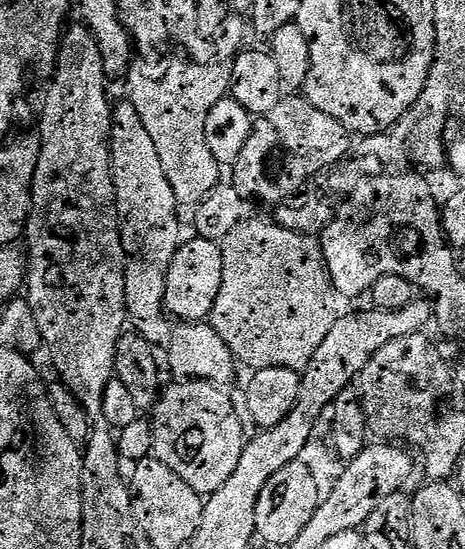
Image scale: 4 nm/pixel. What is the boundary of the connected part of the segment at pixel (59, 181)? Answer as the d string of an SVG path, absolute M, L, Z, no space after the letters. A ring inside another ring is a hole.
M78 25L73 27L71 31L68 29L62 39L61 51L57 58L57 69L54 71L54 73L56 72L55 83L52 84L51 91L47 94L47 103L43 106L43 119L40 120L39 127L37 127L37 133L40 140L43 141L43 147L37 164L35 183L31 186L31 216L27 220L25 231L25 243L27 242L27 250L25 249L27 257L25 262L25 297L32 308L33 316L37 320L37 325L43 337L43 346L47 350L48 348L51 349L51 358L55 361L55 370L63 377L60 378L62 385L66 386L67 391L79 401L81 408L84 410L87 402L105 400L105 387L109 384L109 380L115 377L117 344L128 325L129 315L127 301L125 300L127 257L123 254L123 245L119 235L119 215L115 212L115 189L111 179L111 112L113 106L110 101L107 103L108 83L103 77L101 52L86 25Z

